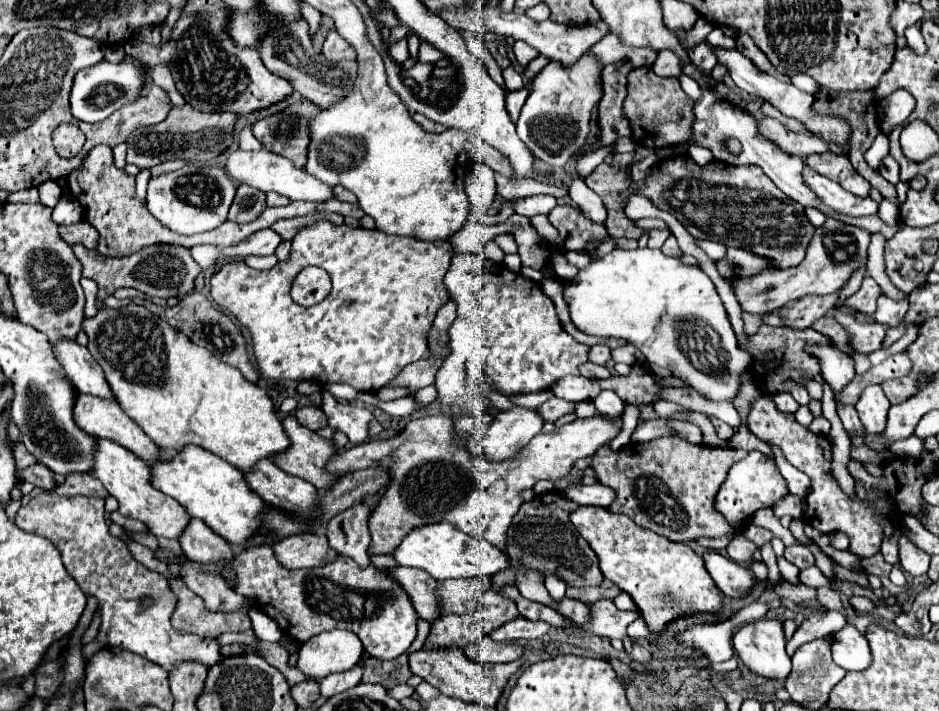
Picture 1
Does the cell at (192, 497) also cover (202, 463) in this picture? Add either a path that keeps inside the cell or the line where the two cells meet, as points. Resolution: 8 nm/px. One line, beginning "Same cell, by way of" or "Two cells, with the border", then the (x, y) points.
Same cell, by way of (201, 476)

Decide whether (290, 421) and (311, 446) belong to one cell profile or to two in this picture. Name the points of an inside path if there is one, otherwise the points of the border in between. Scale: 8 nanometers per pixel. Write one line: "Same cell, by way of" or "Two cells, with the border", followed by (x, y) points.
Same cell, by way of (298, 437)

